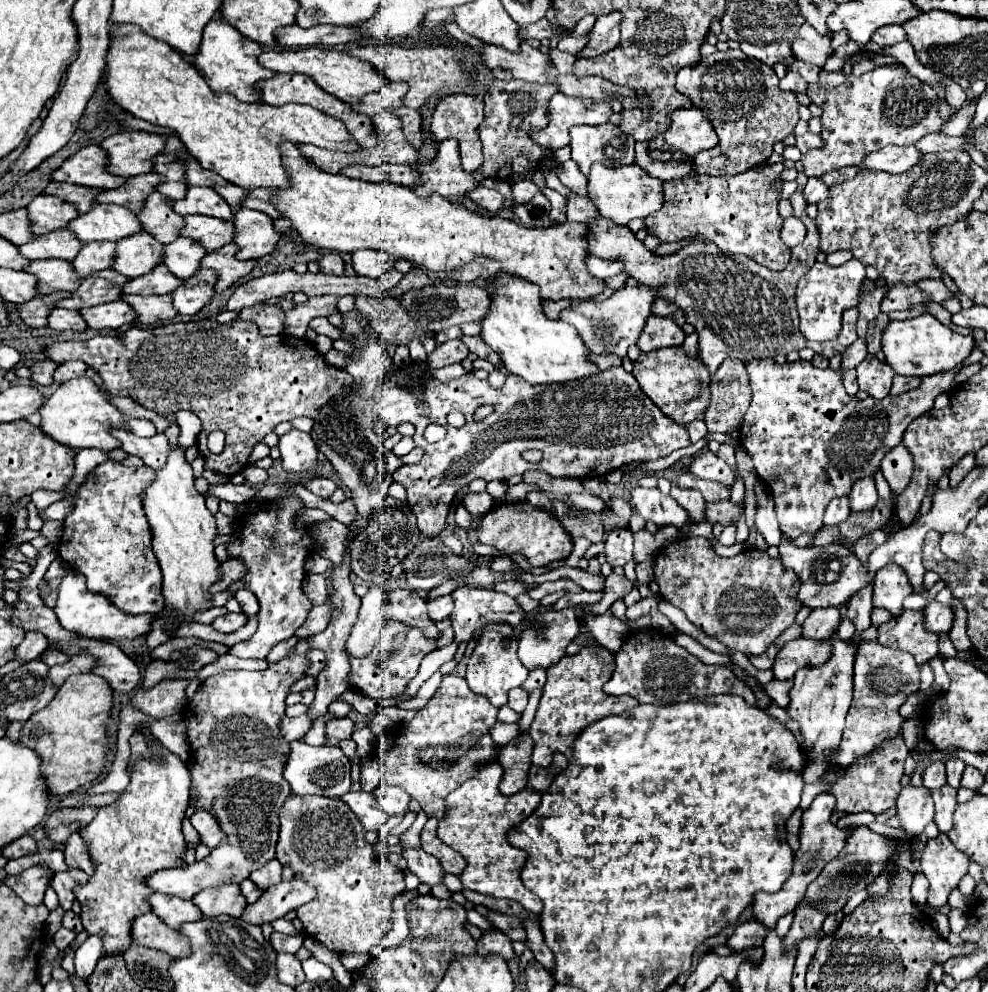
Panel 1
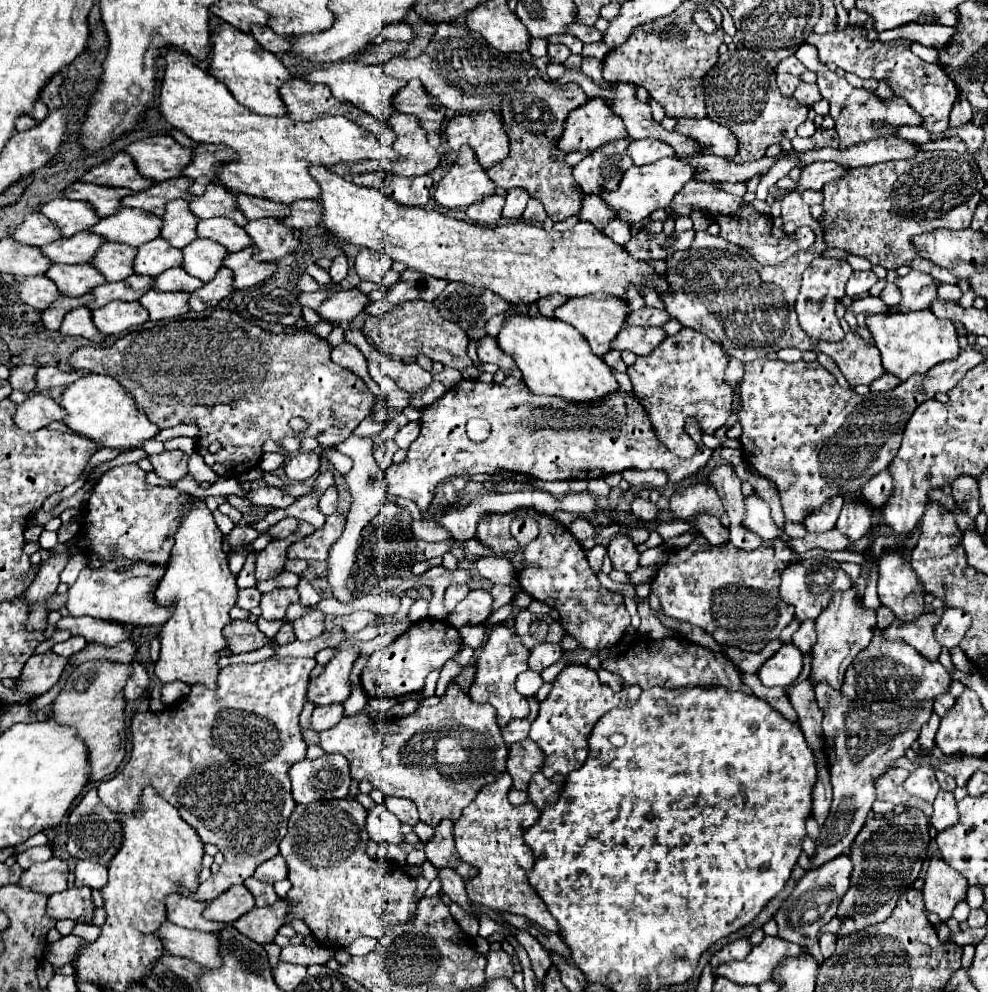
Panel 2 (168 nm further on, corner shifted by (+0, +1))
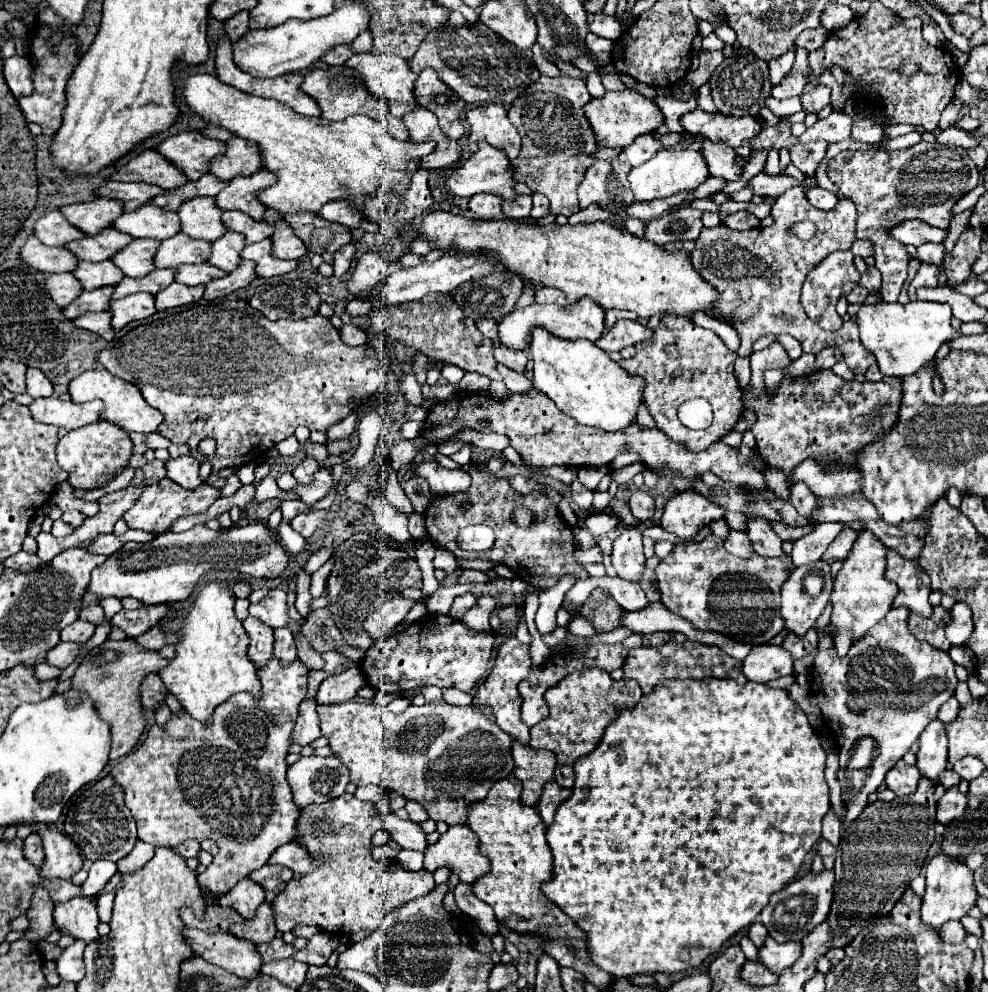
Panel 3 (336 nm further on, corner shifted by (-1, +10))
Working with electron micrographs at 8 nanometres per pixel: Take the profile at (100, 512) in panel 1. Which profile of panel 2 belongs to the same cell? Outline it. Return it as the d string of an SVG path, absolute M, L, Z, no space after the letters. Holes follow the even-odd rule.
M124 464L108 470L98 480L86 504L86 518L82 522L82 534L88 536L88 556L92 568L98 568L104 560L108 560L112 550L116 550L118 556L126 556L130 560L146 560L152 564L164 564L170 558L170 550L174 546L174 530L178 530L178 520L182 520L182 510L186 510L186 504L182 502L180 490L172 486L148 486L144 478L146 472L138 464Z

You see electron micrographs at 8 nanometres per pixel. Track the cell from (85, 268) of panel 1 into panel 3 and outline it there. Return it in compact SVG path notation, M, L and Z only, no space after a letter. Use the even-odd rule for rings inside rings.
M135 239L127 247L117 251L111 257L111 261L127 277L145 277L155 267L153 265L155 245L159 245L159 241L155 241L155 239Z

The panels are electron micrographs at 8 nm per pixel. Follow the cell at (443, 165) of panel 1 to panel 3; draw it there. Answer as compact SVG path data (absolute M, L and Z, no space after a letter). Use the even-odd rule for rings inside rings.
M479 143L479 149L453 171L445 187L457 197L491 193L503 199L515 199L509 163L511 161L503 151L487 143Z

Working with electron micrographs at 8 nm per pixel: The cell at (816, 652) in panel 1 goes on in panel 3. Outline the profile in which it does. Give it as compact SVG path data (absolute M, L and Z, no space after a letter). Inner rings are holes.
M755 645L743 661L743 673L757 683L769 683L773 679L793 675L793 657L775 645Z

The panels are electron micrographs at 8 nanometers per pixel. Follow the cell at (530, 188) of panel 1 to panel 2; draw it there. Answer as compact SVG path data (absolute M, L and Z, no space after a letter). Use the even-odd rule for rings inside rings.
M514 188L514 190L508 190L506 194L506 204L504 204L504 210L502 210L502 218L520 218L524 208L526 208L526 202L528 202L528 192L526 190L520 190L520 188Z

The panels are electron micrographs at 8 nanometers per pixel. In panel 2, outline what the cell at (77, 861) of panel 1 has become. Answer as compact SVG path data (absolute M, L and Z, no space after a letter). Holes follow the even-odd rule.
M80 860L76 866L76 886L88 886L92 890L102 890L108 882L108 870L96 862Z

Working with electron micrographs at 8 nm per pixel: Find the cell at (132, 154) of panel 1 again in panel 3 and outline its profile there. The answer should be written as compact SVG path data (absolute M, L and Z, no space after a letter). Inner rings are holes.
M185 131L163 139L155 151L181 169L187 179L195 181L207 171L207 161L223 153L223 143L207 139L197 131Z

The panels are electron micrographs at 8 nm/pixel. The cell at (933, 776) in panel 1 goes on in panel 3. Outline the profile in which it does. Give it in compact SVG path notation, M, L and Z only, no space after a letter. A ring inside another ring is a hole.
M945 769L945 771L939 775L939 783L941 783L945 789L949 789L949 787L957 787L959 781L961 781L961 777L959 777L953 769Z

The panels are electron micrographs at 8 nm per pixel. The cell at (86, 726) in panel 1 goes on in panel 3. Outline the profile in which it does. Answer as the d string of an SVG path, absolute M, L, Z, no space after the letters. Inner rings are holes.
M133 639L123 641L105 641L103 645L91 649L85 659L81 661L77 673L71 679L71 689L77 693L87 693L87 697L93 701L97 715L109 723L111 727L111 753L109 759L117 761L125 757L139 741L145 723L141 715L141 701L139 701L139 685L143 677L151 671L159 671L163 665L167 665L167 659L161 659L157 651L145 651L141 649Z

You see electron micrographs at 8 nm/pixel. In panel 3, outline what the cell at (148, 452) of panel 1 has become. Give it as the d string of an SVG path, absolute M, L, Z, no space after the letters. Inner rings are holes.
M181 455L181 457L171 457L165 461L165 471L167 477L185 489L195 489L195 485L201 483L199 479L199 461L191 455Z

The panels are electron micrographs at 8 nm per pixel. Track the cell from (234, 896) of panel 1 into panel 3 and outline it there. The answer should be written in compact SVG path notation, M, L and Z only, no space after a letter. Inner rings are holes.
M241 879L229 893L217 899L219 905L235 909L241 917L253 917L255 909L265 901L265 891L251 879Z

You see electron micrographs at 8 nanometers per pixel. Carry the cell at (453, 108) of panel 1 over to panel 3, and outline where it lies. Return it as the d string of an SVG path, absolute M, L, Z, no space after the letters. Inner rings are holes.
M489 103L483 107L469 109L467 123L469 123L469 137L467 137L469 143L487 141L495 149L505 151L509 159L515 159L519 155L521 137L507 119L507 111L501 105Z

